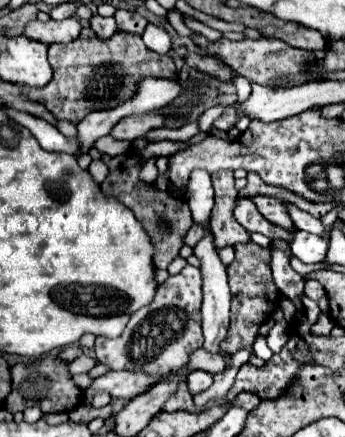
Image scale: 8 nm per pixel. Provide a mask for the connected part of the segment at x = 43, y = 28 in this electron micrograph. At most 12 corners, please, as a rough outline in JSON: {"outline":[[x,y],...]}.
{"outline":[[78,19],[48,23],[30,21],[28,39],[40,43],[70,43],[82,31]]}

